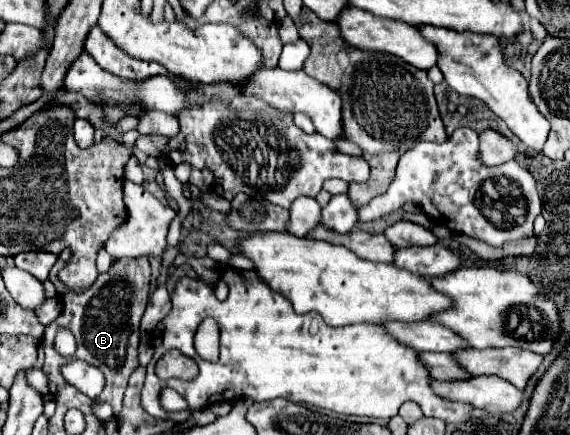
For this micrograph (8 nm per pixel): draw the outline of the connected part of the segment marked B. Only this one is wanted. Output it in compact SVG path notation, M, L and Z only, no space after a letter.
M62 251L48 277L64 303L64 315L60 315L54 321L54 327L68 325L74 331L78 341L78 351L74 359L82 359L90 365L96 365L106 377L106 385L102 391L104 397L116 397L116 401L122 401L128 377L138 367L138 343L140 343L138 325L150 293L148 257L116 259L110 265L110 269L106 273L100 273L98 279L92 283L92 287L84 291L70 291L64 283L60 283L58 271L68 263L68 259L70 251Z

